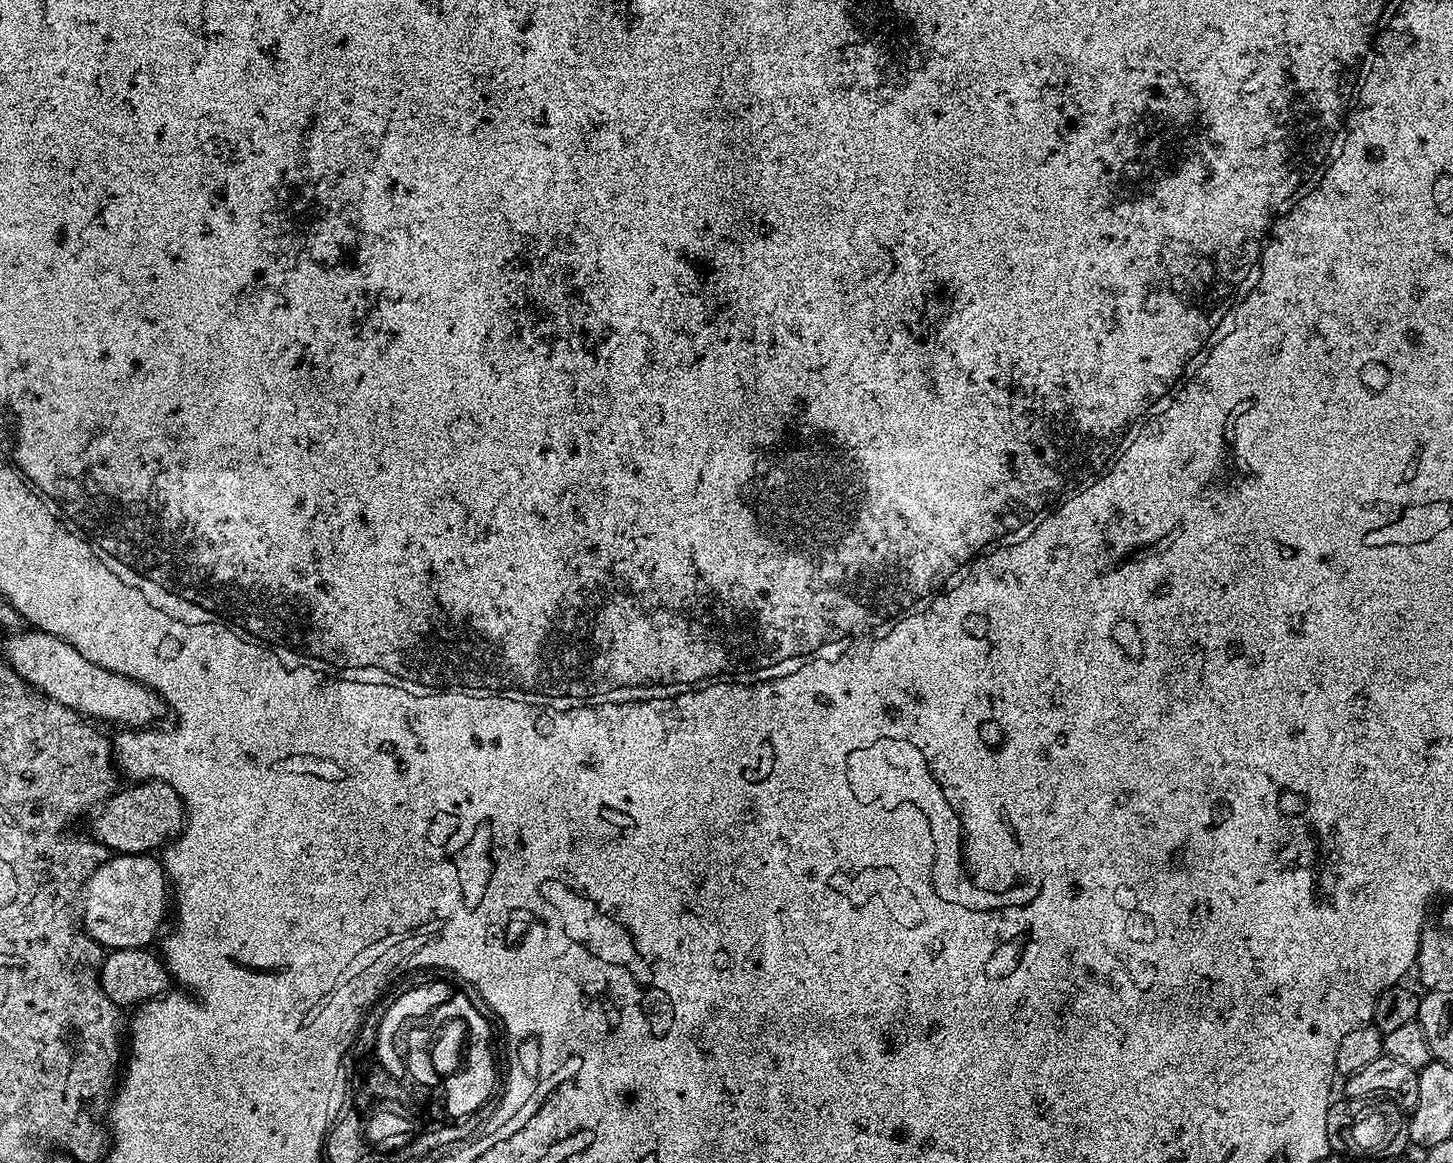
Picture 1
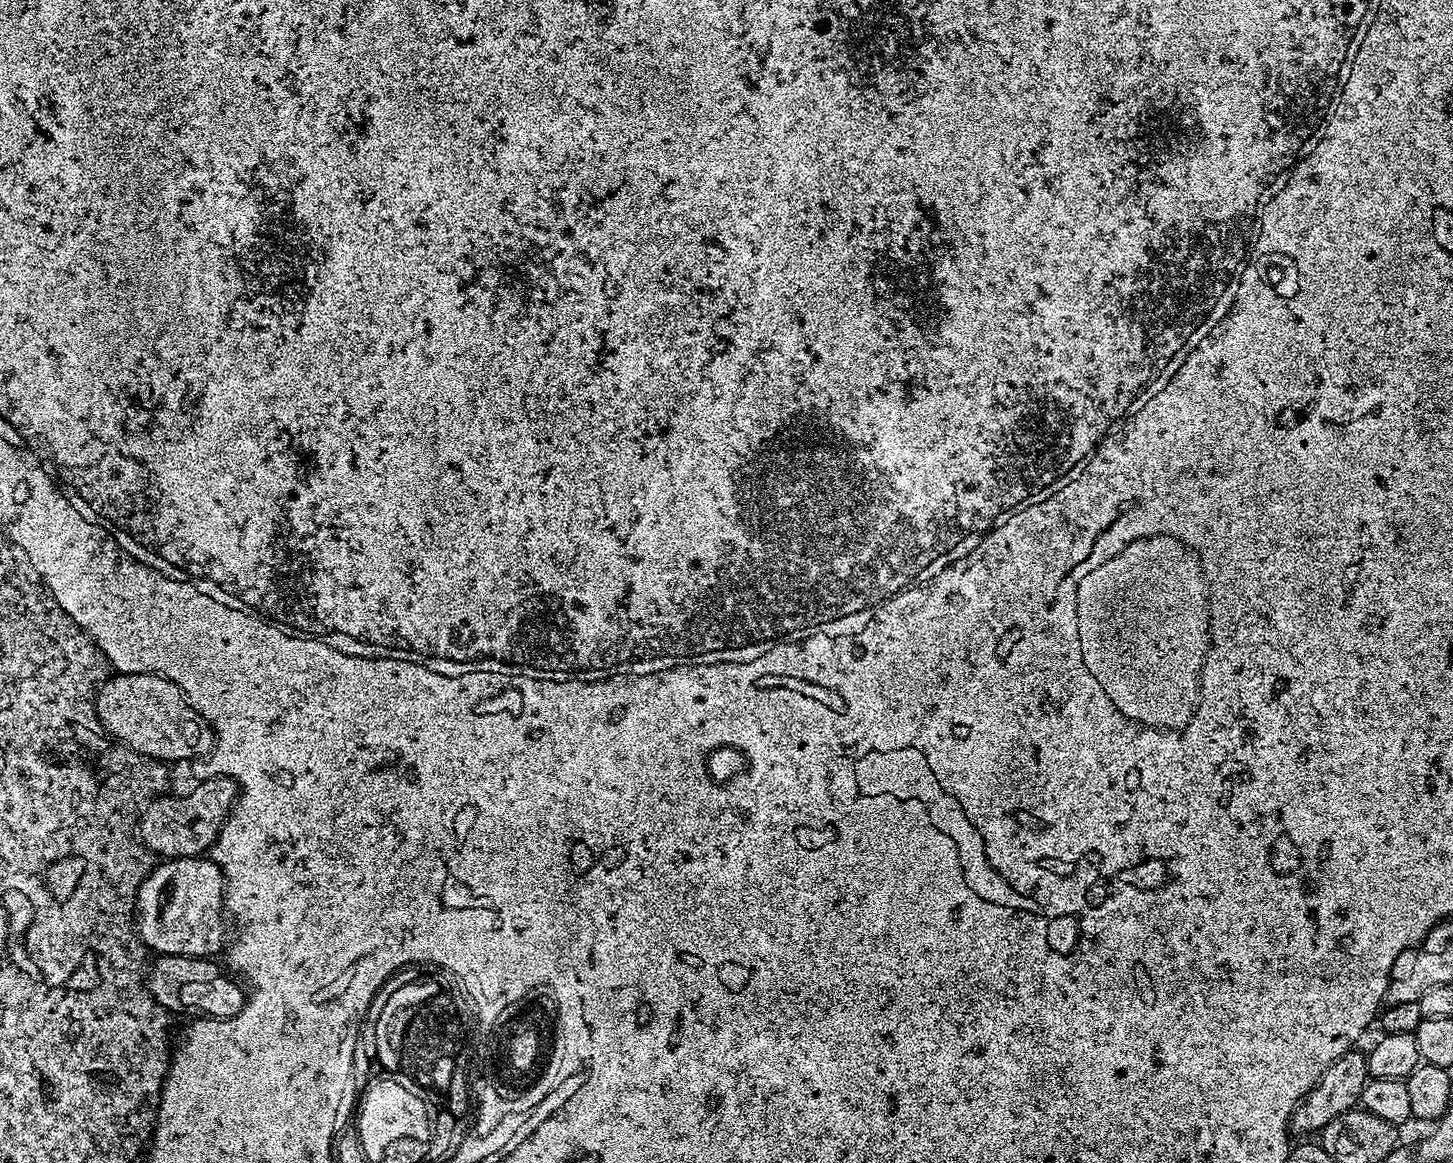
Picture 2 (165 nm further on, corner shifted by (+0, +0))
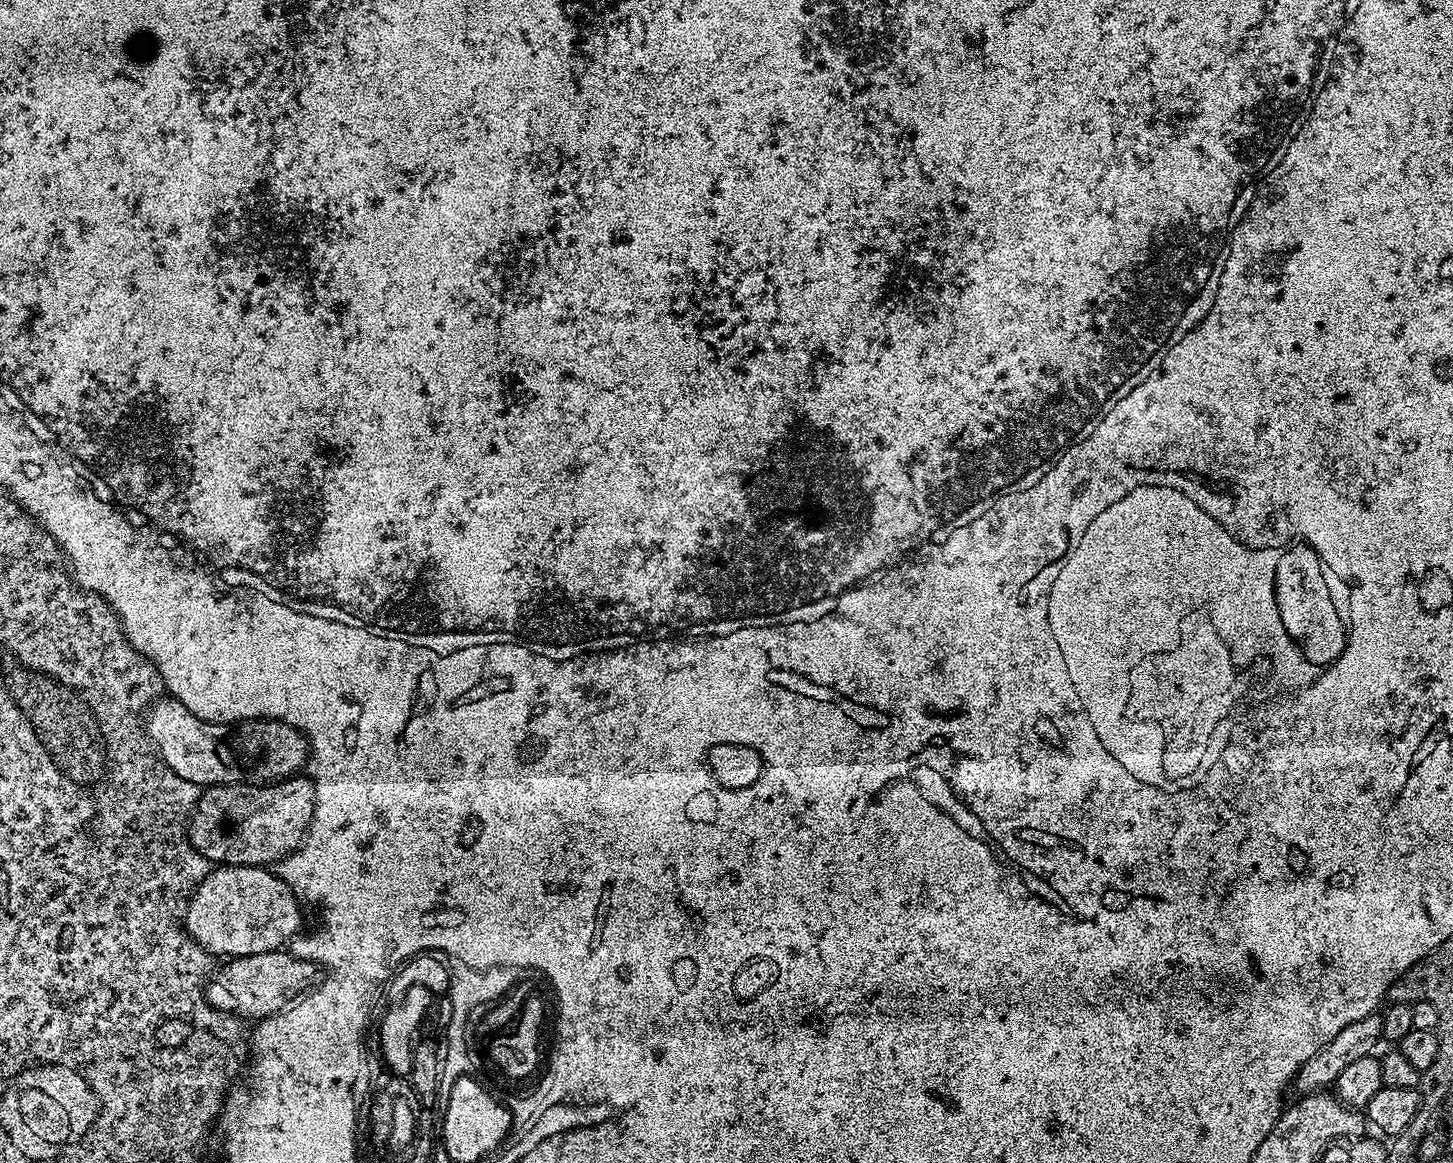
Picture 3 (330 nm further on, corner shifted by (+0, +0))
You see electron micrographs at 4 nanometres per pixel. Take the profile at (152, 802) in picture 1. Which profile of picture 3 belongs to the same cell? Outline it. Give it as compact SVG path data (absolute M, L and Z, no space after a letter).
M296 774L279 782L214 784L199 793L186 825L197 857L216 866L254 864L272 866L300 847L314 814L316 787L307 775Z

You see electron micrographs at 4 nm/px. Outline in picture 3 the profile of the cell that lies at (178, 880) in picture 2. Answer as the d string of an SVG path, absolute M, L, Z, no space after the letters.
M226 864L213 867L201 879L186 901L182 923L188 935L213 957L235 958L275 952L295 940L304 924L300 908L301 901L275 871L254 864Z

